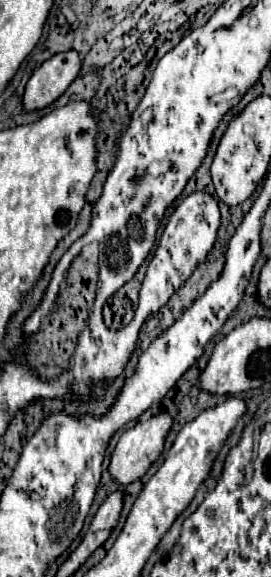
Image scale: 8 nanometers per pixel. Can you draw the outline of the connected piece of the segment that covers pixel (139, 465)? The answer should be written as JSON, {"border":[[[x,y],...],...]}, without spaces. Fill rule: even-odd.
{"border":[[[161,412],[161,414],[157,414],[145,422],[137,422],[133,428],[125,430],[123,436],[119,438],[115,450],[113,450],[111,468],[109,468],[113,478],[123,486],[139,480],[151,468],[151,464],[161,456],[163,446],[165,446],[165,438],[167,438],[171,426],[173,426],[173,416],[167,412]]]}

